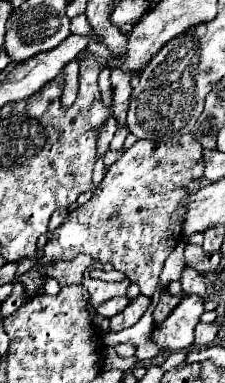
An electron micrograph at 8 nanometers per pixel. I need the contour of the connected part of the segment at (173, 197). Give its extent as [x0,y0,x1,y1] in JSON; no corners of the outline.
[20,134,202,298]

